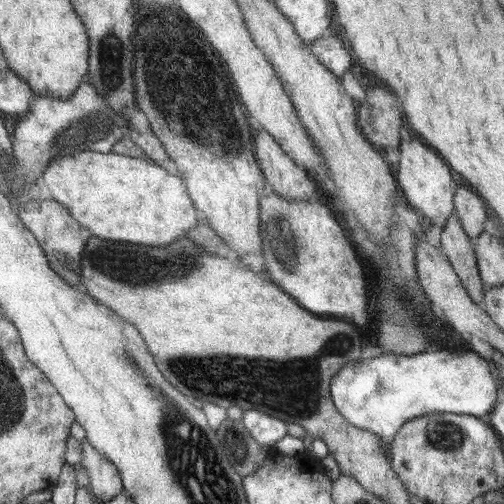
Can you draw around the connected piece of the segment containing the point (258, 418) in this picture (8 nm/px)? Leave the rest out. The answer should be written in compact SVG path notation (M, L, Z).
M245 410L239 424L243 424L243 428L251 434L251 438L261 446L273 448L273 444L277 444L279 440L283 440L287 436L285 420L267 416L259 410Z

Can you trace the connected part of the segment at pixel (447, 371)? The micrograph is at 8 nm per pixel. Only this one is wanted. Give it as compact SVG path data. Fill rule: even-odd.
M435 348L413 356L381 354L357 364L345 364L331 380L329 392L339 414L355 428L377 434L391 444L403 424L433 412L451 412L475 418L487 418L493 410L497 384L483 358L469 348L453 352Z

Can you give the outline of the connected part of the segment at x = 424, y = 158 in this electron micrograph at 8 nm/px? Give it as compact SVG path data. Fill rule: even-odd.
M401 140L397 166L399 166L397 186L401 188L401 196L405 198L407 206L413 210L419 210L437 228L443 228L449 220L451 208L455 208L455 204L451 204L451 196L455 196L453 188L457 186L453 182L447 162L435 150L429 150L427 146L423 146L417 140Z

